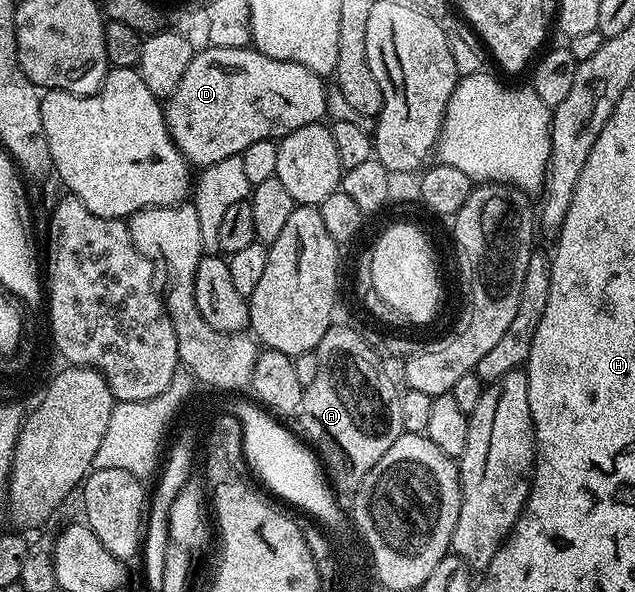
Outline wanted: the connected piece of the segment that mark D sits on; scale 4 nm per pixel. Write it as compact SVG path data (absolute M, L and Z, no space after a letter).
M204 46L193 55L178 90L167 97L164 120L189 165L203 170L224 158L241 155L254 142L279 142L302 126L321 123L328 116L330 91L324 84L325 77L314 70L275 60L252 46Z

